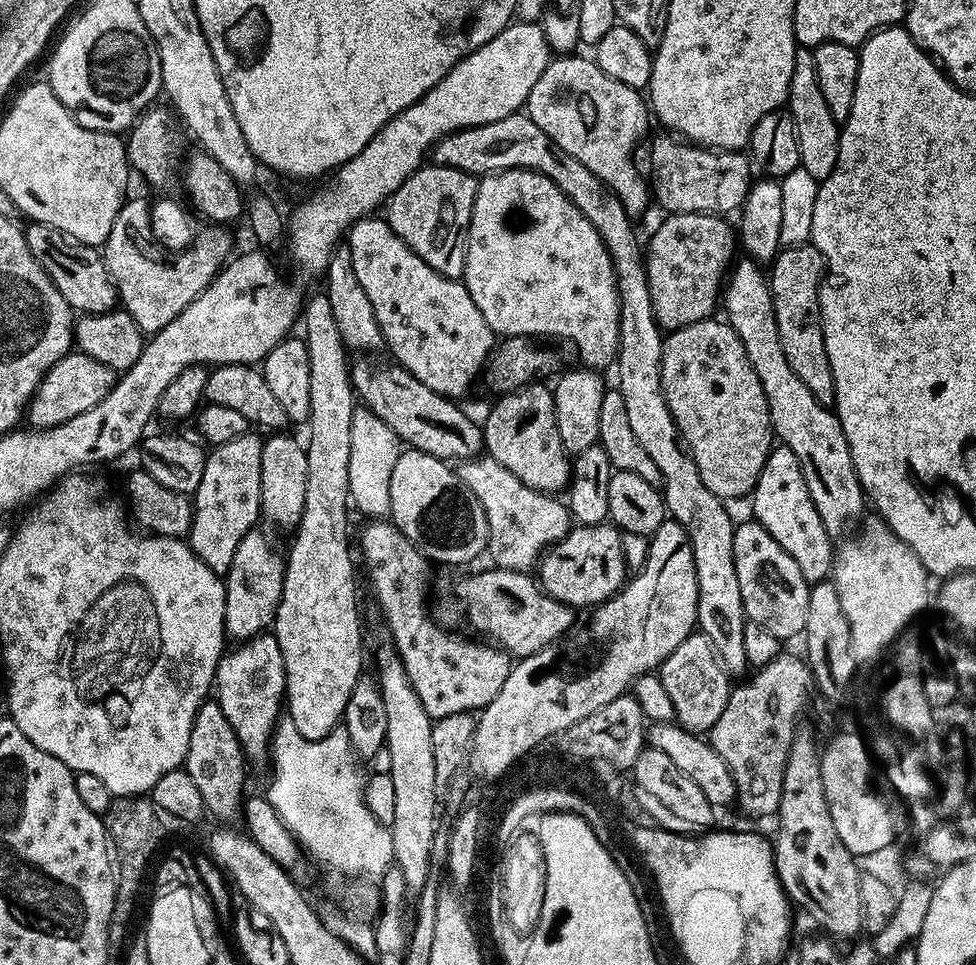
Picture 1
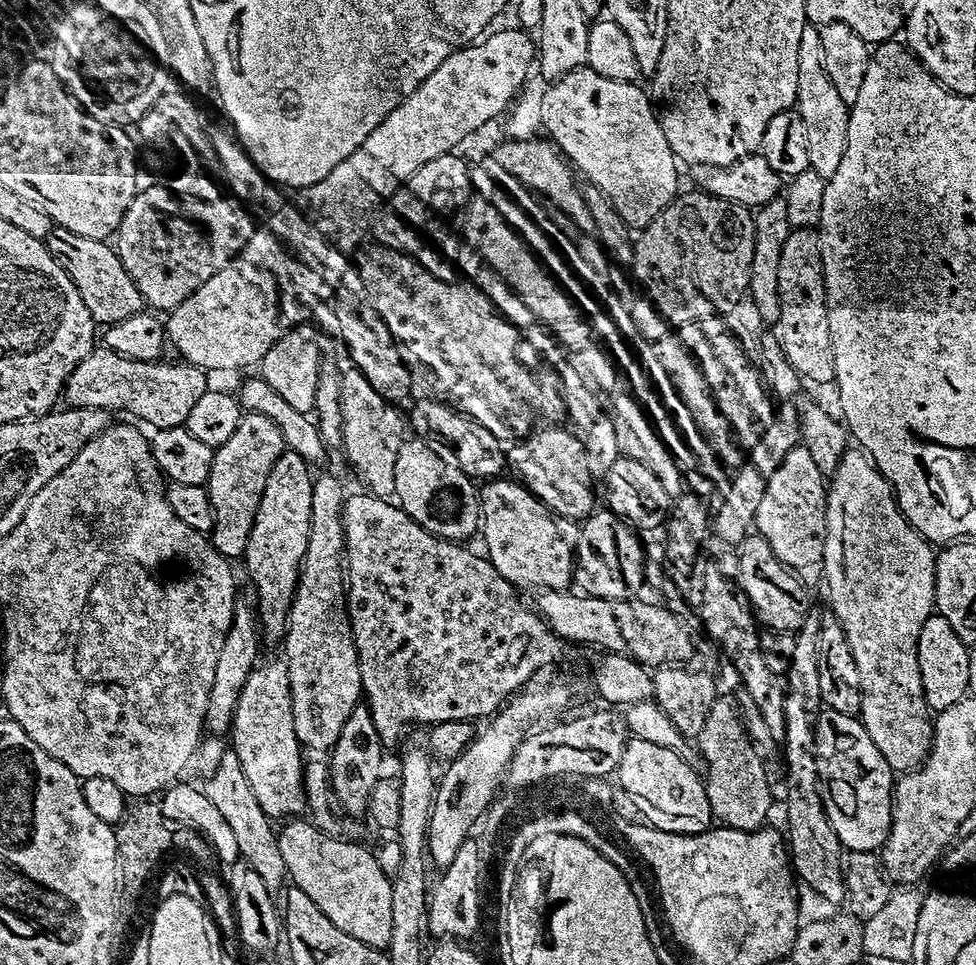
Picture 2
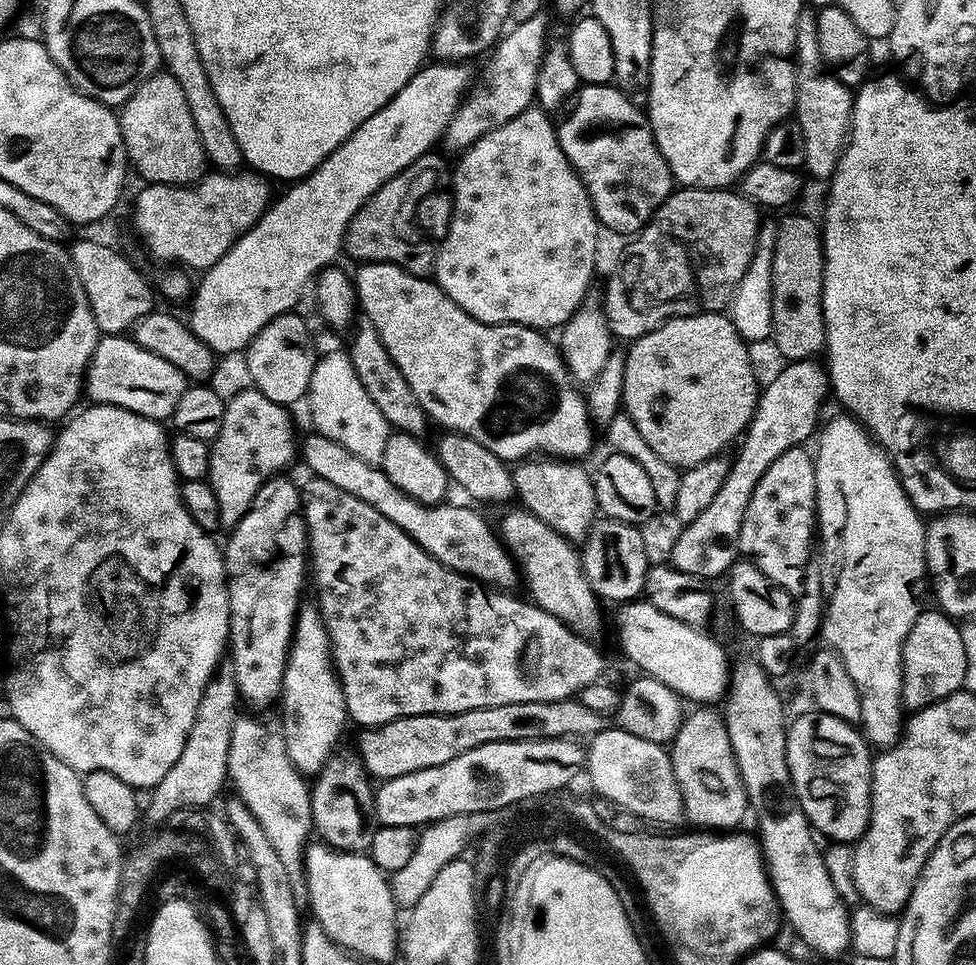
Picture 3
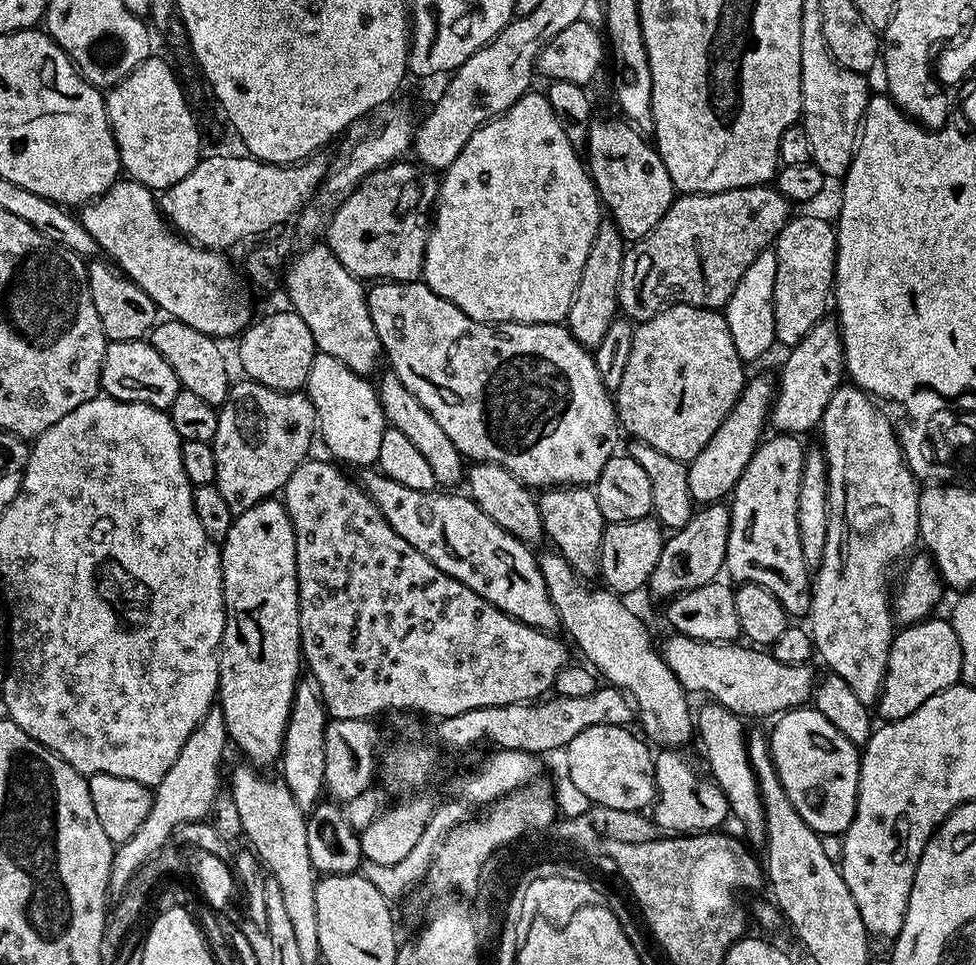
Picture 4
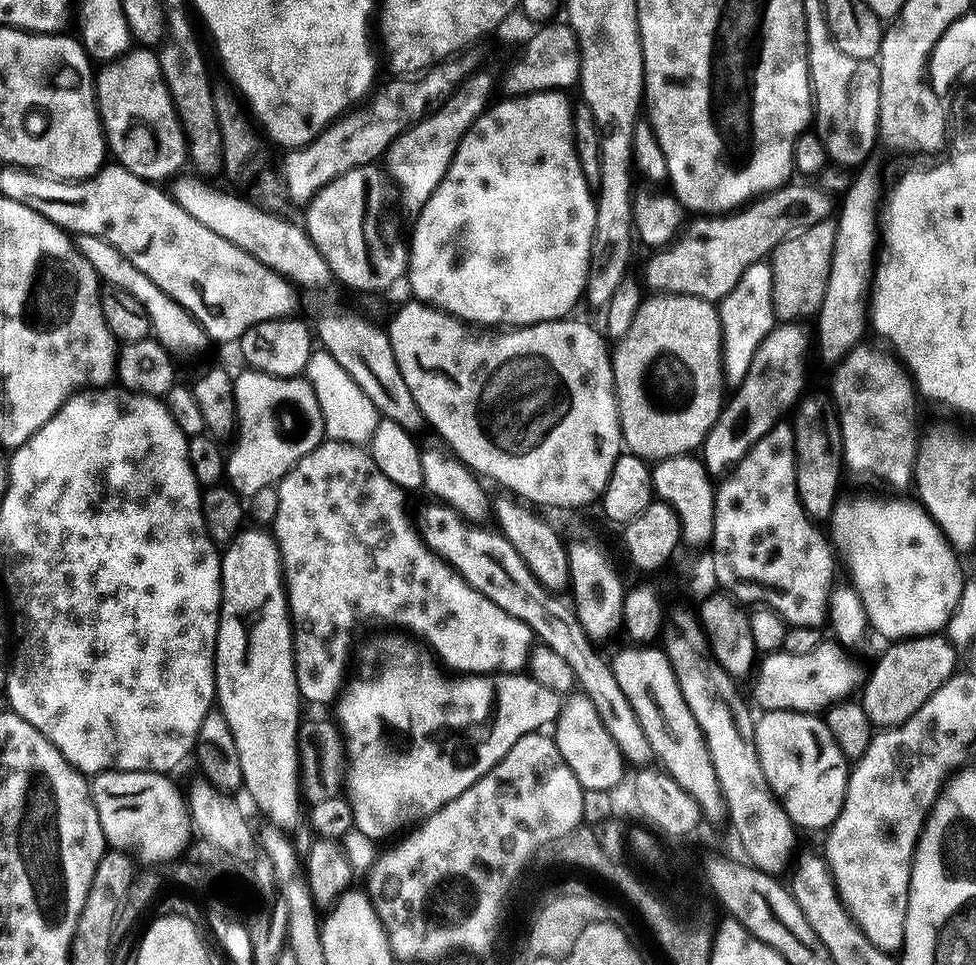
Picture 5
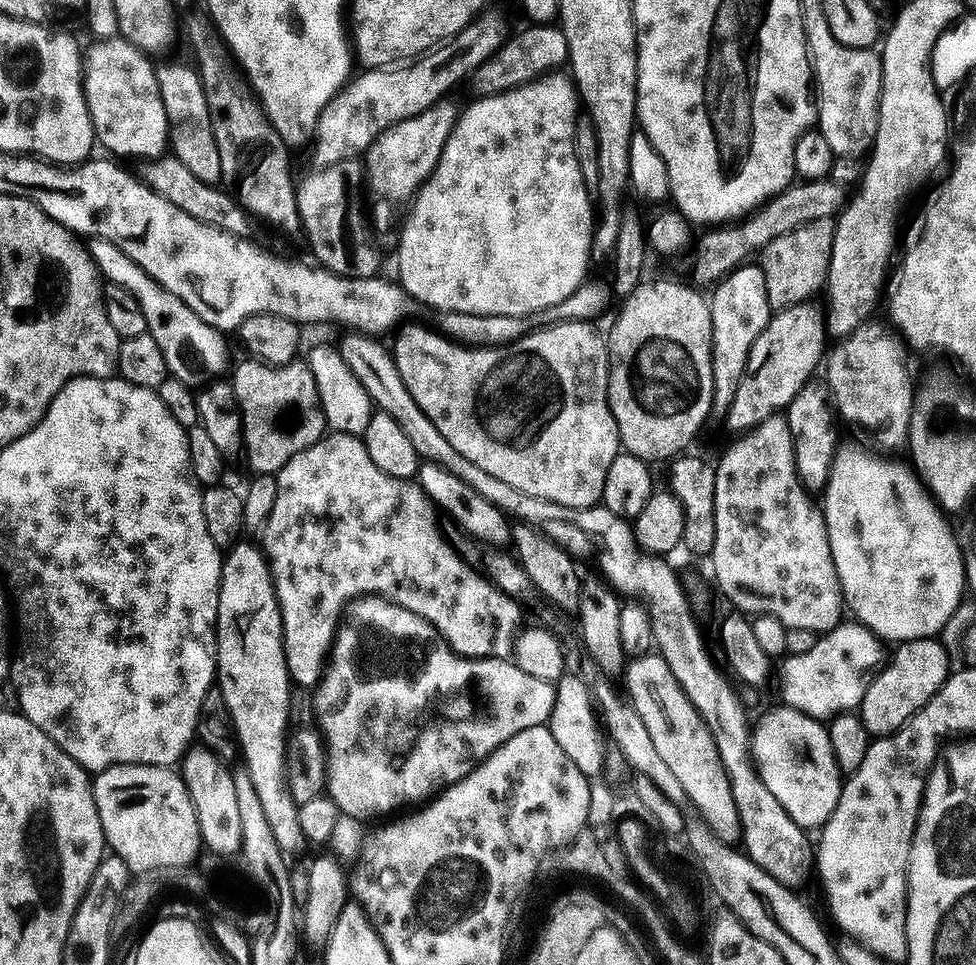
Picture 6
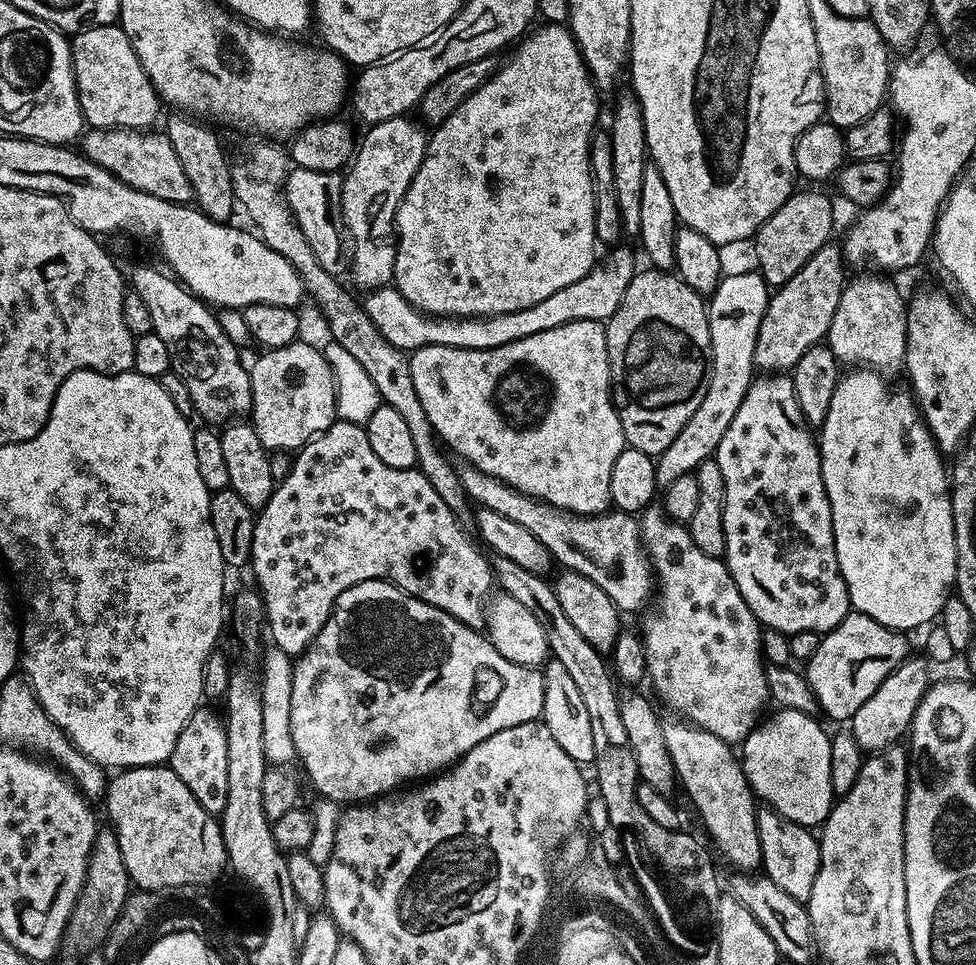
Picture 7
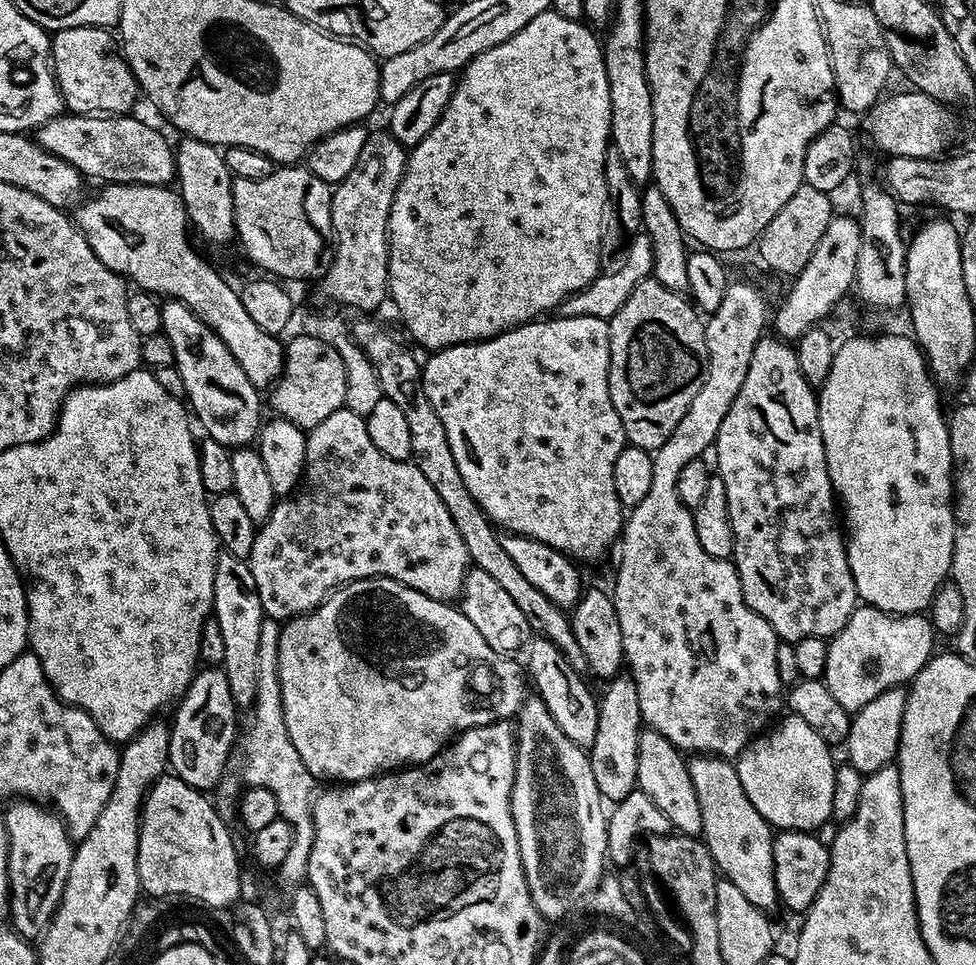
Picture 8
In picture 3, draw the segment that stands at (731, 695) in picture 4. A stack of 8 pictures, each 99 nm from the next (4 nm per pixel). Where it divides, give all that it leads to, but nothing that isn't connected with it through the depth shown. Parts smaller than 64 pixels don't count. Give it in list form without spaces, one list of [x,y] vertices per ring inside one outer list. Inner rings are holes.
[[[637,598],[631,602],[624,602],[619,605],[620,608],[616,612],[616,640],[620,643],[620,648],[624,651],[624,656],[639,670],[643,675],[653,676],[658,682],[662,682],[666,686],[670,686],[670,690],[677,692],[685,701],[691,702],[696,706],[712,706],[717,702],[723,701],[726,693],[729,691],[730,683],[728,684],[728,656],[724,653],[724,648],[712,636],[707,636],[704,630],[701,630],[697,625],[687,624],[686,622],[678,622],[678,618],[670,618],[670,614],[662,614],[662,610],[658,610],[658,606],[654,606],[646,598]]]

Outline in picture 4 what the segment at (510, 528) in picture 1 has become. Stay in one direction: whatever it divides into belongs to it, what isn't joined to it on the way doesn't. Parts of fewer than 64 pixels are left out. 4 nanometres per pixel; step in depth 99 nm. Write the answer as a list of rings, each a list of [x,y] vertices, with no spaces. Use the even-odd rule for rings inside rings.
[[[548,550],[539,561],[542,578],[560,615],[560,625],[568,631],[567,639],[580,647],[581,654],[589,660],[585,661],[601,677],[604,675],[611,687],[627,693],[638,713],[638,724],[640,720],[644,727],[643,735],[656,746],[684,746],[680,744],[691,736],[693,739],[694,712],[688,709],[689,693],[678,682],[674,670],[670,670],[661,649],[652,648],[647,626],[620,601],[623,599],[617,593],[585,583],[559,552]]]

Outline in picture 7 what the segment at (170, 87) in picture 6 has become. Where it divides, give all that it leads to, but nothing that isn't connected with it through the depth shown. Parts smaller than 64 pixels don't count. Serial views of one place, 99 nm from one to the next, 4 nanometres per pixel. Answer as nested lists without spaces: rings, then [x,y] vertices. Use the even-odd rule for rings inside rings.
[[[191,114],[172,115],[176,116],[169,118],[166,135],[170,138],[170,146],[174,146],[174,154],[178,154],[178,162],[182,162],[182,170],[186,170],[186,178],[190,178],[195,207],[211,220],[231,221],[232,203],[237,203],[238,192],[234,187],[234,172],[230,167],[230,160],[228,164],[219,138],[208,129],[211,127],[207,123]]]

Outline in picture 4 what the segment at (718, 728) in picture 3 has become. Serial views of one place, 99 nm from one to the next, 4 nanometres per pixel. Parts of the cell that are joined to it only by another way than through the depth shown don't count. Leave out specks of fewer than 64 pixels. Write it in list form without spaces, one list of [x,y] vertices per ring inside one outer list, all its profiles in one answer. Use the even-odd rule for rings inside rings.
[[[664,746],[655,753],[656,794],[658,799],[651,809],[650,816],[668,834],[708,834],[724,819],[729,819],[726,794],[711,778],[699,776],[692,764],[683,756],[683,751],[672,746]]]

